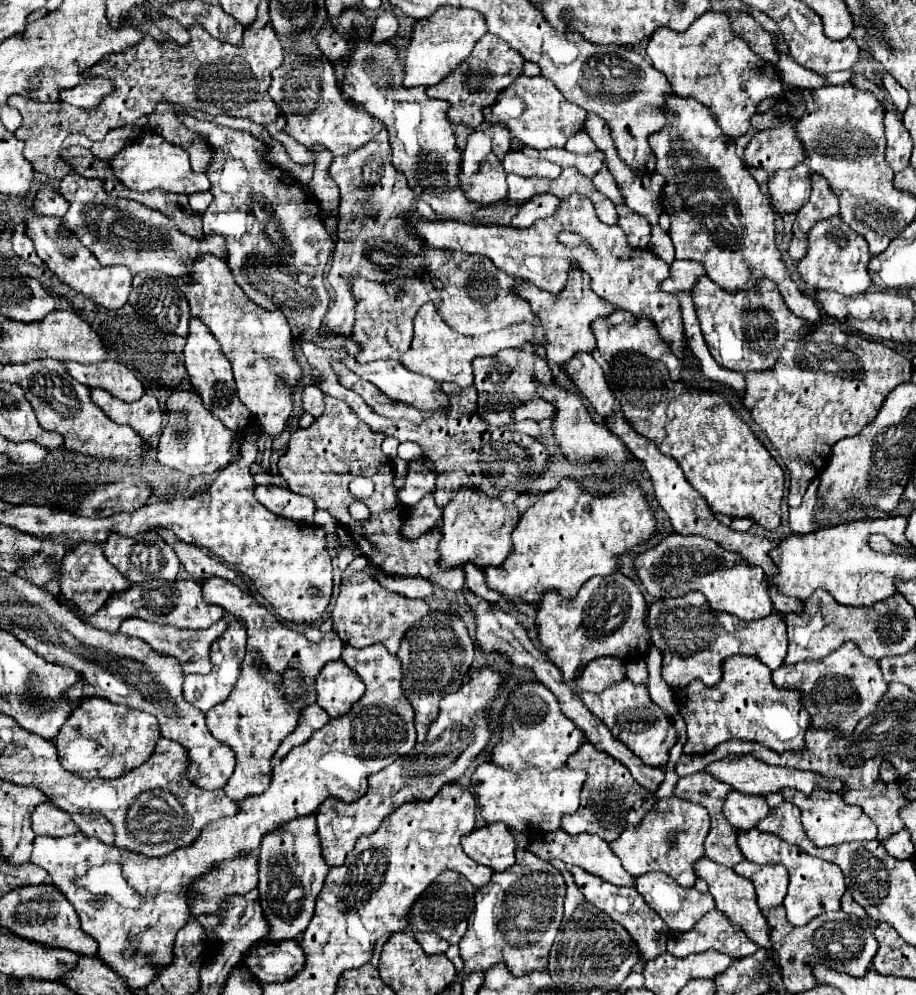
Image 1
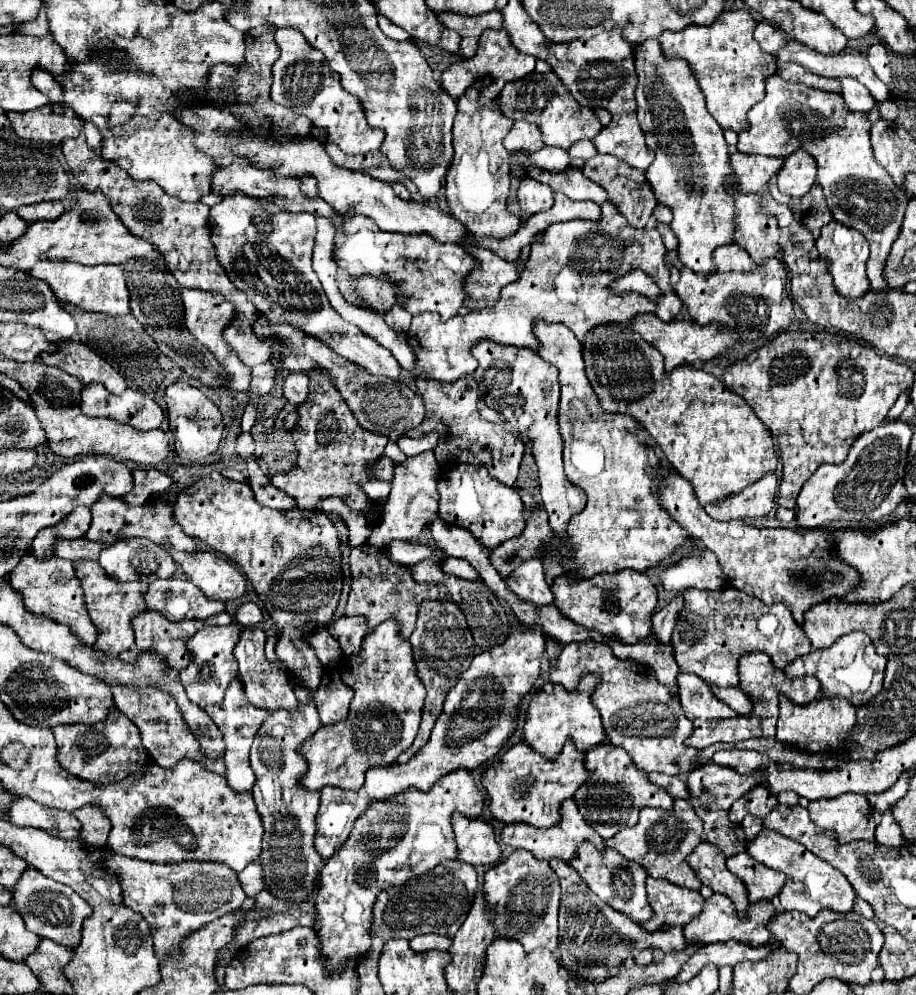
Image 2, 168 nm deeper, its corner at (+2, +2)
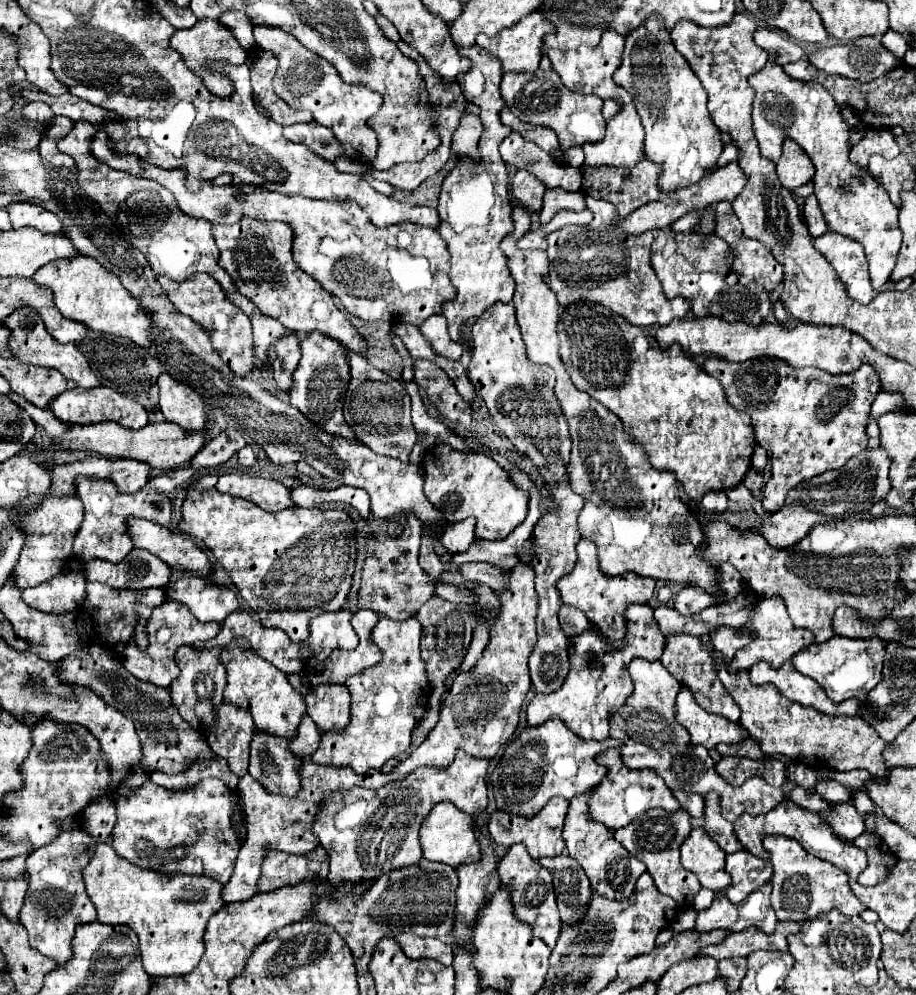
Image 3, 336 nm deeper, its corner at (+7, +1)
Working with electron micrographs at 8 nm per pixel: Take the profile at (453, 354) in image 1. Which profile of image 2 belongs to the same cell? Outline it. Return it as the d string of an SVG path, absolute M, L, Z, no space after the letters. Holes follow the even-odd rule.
M612 203L602 205L598 221L574 219L554 223L542 233L540 241L532 243L530 257L526 267L520 271L520 279L504 287L500 299L492 307L468 311L466 315L458 315L450 321L440 321L440 315L434 312L413 316L406 337L416 357L414 375L446 383L472 375L476 371L476 359L470 351L484 339L536 349L540 347L540 341L536 341L534 327L540 321L564 323L580 341L600 323L628 323L638 313L656 313L662 321L672 321L674 315L678 315L682 301L670 289L670 273L664 259L666 249L660 233L654 227L630 227ZM630 269L642 269L654 277L656 285L662 289L662 297L656 303L636 293L622 297L610 291L610 285Z

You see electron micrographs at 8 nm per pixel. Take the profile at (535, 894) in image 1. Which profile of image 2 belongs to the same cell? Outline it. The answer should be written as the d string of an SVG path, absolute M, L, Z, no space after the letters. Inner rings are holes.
M516 849L508 859L494 865L484 875L482 887L484 899L494 909L492 925L496 927L496 939L516 939L524 951L540 947L556 949L558 943L558 905L560 905L560 881L548 861L534 859L530 851Z

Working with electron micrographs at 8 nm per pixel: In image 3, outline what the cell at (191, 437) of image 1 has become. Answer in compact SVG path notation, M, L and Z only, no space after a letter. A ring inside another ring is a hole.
M167 372L157 378L157 386L159 386L159 408L161 408L163 416L165 416L165 420L177 422L183 428L191 428L193 432L197 432L197 430L201 430L205 426L205 416L207 414L205 414L205 408L203 408L203 398L191 386L175 380Z

